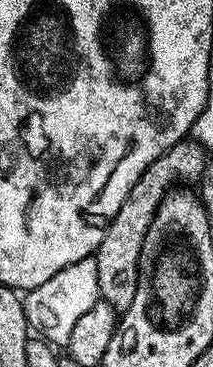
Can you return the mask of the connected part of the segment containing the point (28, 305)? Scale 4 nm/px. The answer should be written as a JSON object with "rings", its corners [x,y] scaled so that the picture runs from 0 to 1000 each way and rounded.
{"rings":[[[451,700],[394,703],[296,741],[258,741],[221,774],[183,774],[113,804],[117,869],[211,929],[254,937],[319,935],[352,883],[465,820],[465,730]]]}

